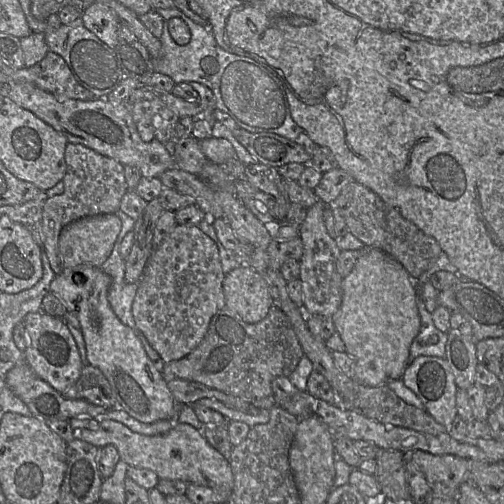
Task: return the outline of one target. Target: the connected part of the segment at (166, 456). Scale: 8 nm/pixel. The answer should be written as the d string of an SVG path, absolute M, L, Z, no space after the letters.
M113 420L100 421L96 430L83 429L73 432L75 437L98 448L113 445L120 460L132 467L149 469L156 473L159 479L181 480L214 490L233 491L234 475L229 460L214 449L201 432L188 424L177 423L169 432L157 436L141 435Z

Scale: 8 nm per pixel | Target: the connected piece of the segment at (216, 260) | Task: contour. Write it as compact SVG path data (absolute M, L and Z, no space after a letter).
M177 224L153 250L137 283L132 314L137 328L165 363L187 356L203 341L213 316L226 308L224 279L218 248L197 225Z

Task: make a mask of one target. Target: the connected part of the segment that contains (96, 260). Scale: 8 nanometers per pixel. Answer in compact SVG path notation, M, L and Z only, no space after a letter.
M102 214L78 219L66 225L59 236L59 251L64 268L81 264L100 267L110 256L122 222L115 214Z

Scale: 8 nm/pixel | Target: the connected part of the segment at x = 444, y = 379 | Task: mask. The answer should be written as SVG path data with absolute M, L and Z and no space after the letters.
M420 356L407 366L402 380L422 401L425 411L439 424L451 427L457 415L458 387L444 358Z

